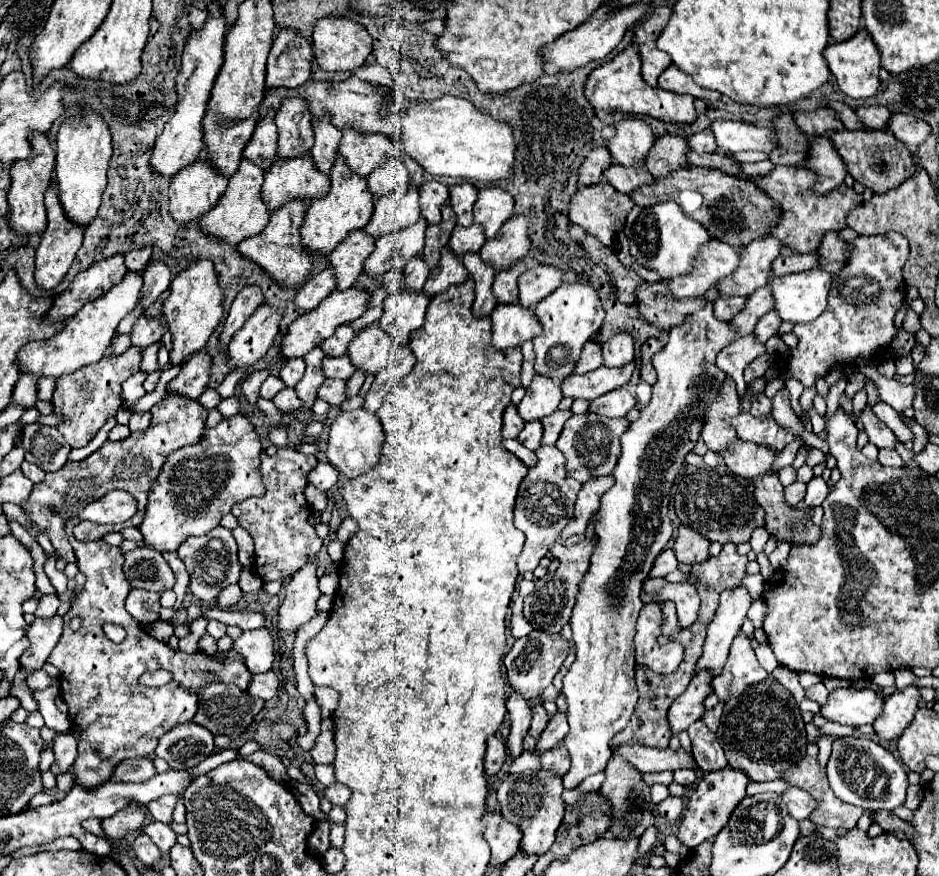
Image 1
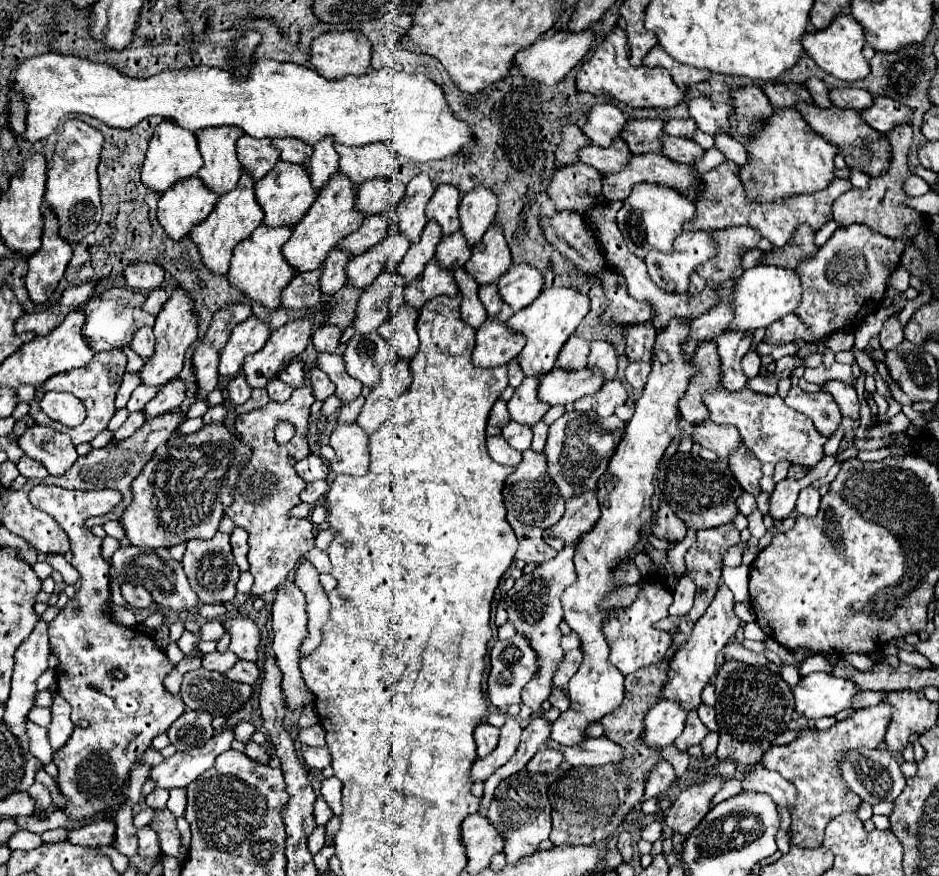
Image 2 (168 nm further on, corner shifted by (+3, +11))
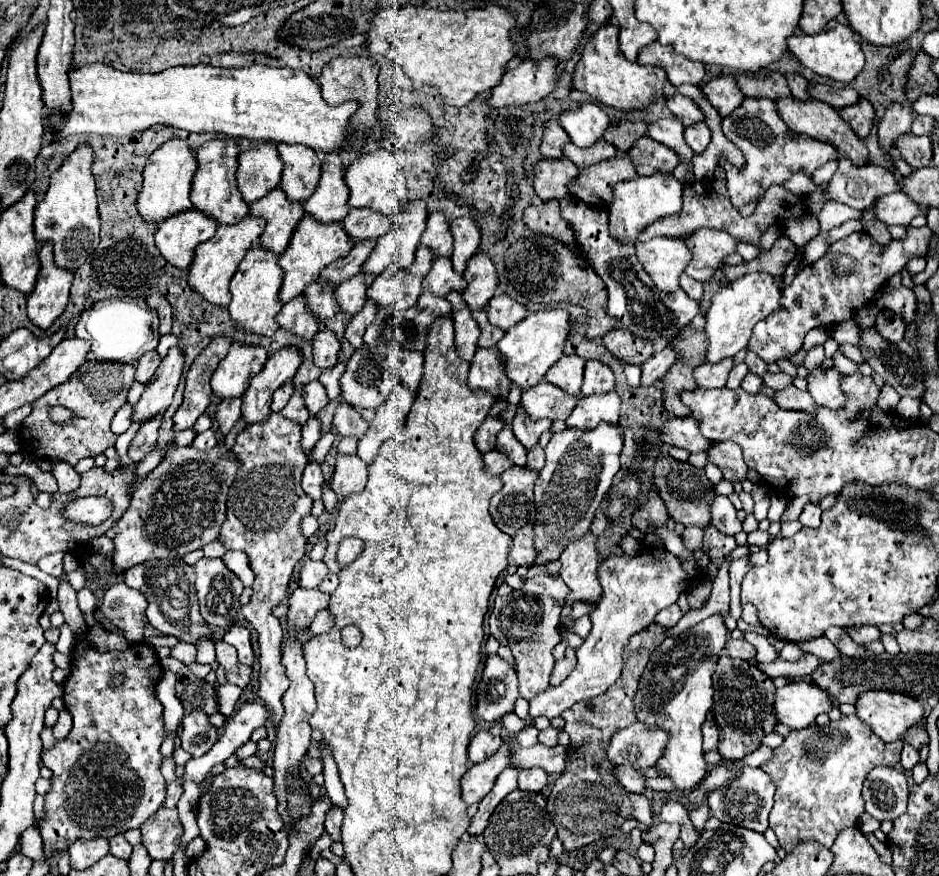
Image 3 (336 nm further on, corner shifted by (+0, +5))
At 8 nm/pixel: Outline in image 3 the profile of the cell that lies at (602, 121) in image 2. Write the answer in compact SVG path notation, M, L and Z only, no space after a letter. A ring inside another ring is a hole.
M587 101L577 109L563 111L559 115L559 123L567 131L571 143L577 147L591 147L597 139L603 137L603 131L609 125L609 117L597 103Z

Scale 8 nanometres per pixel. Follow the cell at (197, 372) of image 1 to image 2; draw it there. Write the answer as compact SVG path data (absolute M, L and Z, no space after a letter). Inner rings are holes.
M174 377L172 381L168 381L168 385L164 385L164 389L160 389L156 393L156 397L152 401L146 403L146 407L144 407L146 419L176 409L184 401L184 397L186 397L186 385L182 379Z

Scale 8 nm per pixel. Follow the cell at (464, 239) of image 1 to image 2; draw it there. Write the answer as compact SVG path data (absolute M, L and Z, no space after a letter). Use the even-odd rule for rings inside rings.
M456 231L456 233L452 233L452 237L440 239L438 249L436 249L436 259L442 267L450 269L454 263L464 265L468 261L470 253L472 253L472 247L468 245L466 237L460 231Z

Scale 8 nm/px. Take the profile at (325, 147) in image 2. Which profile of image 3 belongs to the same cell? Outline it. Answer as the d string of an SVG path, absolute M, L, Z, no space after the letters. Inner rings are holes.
M335 151L327 153L317 191L303 203L303 209L319 223L335 223L345 219L349 211L349 207L345 207L347 199L349 189L341 175L341 159Z

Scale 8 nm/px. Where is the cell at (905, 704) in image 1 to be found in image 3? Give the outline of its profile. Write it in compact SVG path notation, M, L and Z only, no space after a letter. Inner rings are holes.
M843 715L839 721L829 721L827 725L821 727L811 725L799 731L791 731L785 737L785 741L773 751L773 757L761 765L761 769L773 779L777 787L775 805L769 815L769 827L775 831L781 847L789 853L803 839L815 839L821 845L831 847L839 831L857 825L857 819L865 811L861 785L867 773L879 765L893 767L895 763L899 763L901 751L903 751L903 741L883 743L879 737L873 735L873 731L865 723L859 723L855 715Z

